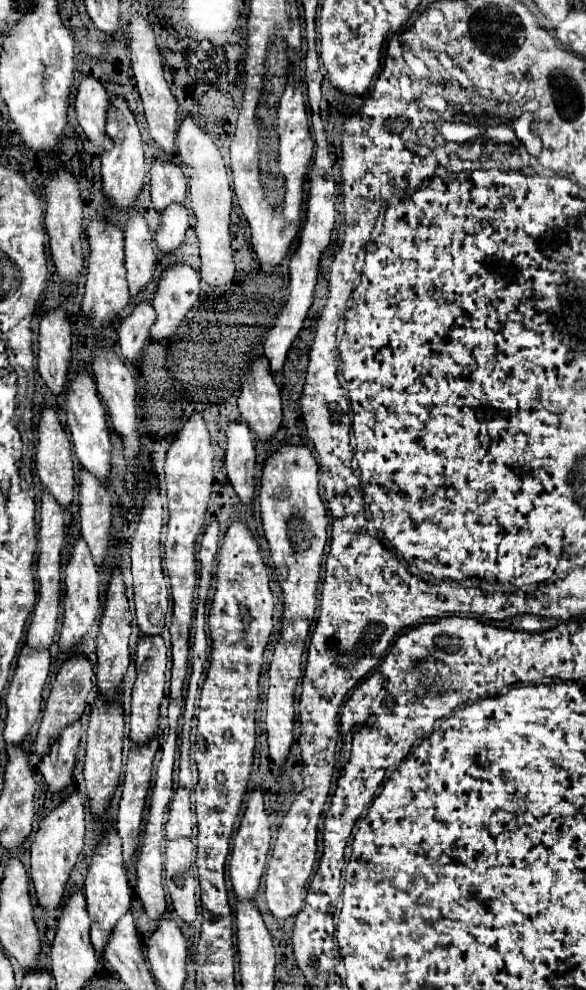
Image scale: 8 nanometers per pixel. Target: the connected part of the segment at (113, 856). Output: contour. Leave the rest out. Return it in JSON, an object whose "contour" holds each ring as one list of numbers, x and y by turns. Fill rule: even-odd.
{"contour":[[111,828,109,834,101,838,101,842,99,842,95,854,93,854,89,874,85,878,87,912,89,912,89,918,91,918,91,944,93,944,99,958,103,958,103,950,105,950,103,944,107,944,107,940,111,936,111,930,127,914,127,910,131,906,131,896,133,896,133,892,131,892,129,880,125,876,119,836,117,836,115,828]]}

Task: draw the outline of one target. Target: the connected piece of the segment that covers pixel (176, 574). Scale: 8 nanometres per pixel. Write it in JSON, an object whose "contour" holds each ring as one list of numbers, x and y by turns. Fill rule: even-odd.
{"contour":[[201,414,187,420,183,430,177,434,175,442,167,452,165,462,165,494,169,508,169,530,165,538,165,564,171,578,173,594,173,622,171,622,171,672,187,672,189,666,189,630,193,622,193,594,197,586,197,562,195,562,195,540,205,528,205,514,209,508,209,498,213,490,213,448,211,436,205,428]]}

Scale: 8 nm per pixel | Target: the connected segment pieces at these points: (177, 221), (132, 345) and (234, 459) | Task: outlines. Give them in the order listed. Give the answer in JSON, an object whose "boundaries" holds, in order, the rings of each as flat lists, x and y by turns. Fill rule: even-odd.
{"boundaries":[[[171,204,161,216,159,230,155,234,157,248,163,256,173,254,185,240,185,232,189,228,189,218,187,218,187,208,183,204]],[[149,302,135,304,129,316,119,322,119,350,125,360,133,362,141,356,143,346,149,342,149,328,155,322,155,310]],[[231,424,227,430,227,476,245,506,251,506,255,496,255,464,257,450,247,424]]]}

